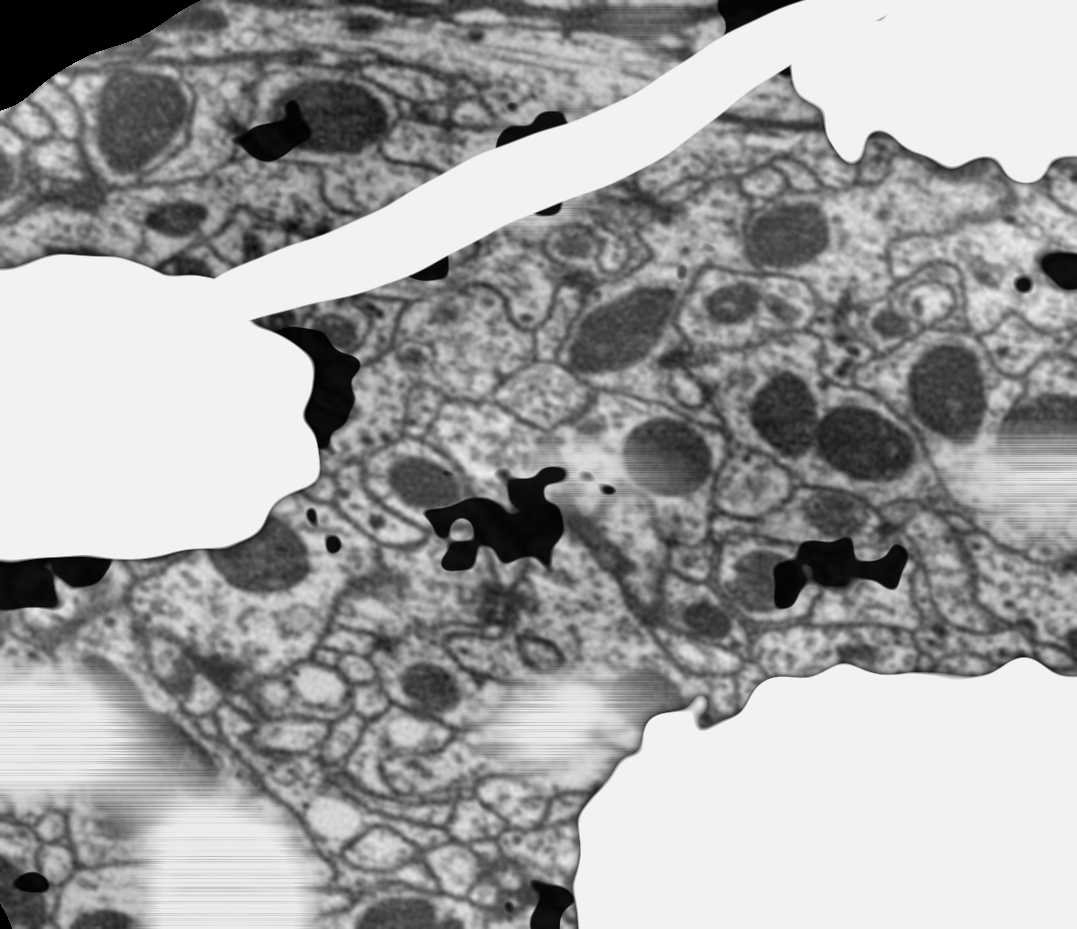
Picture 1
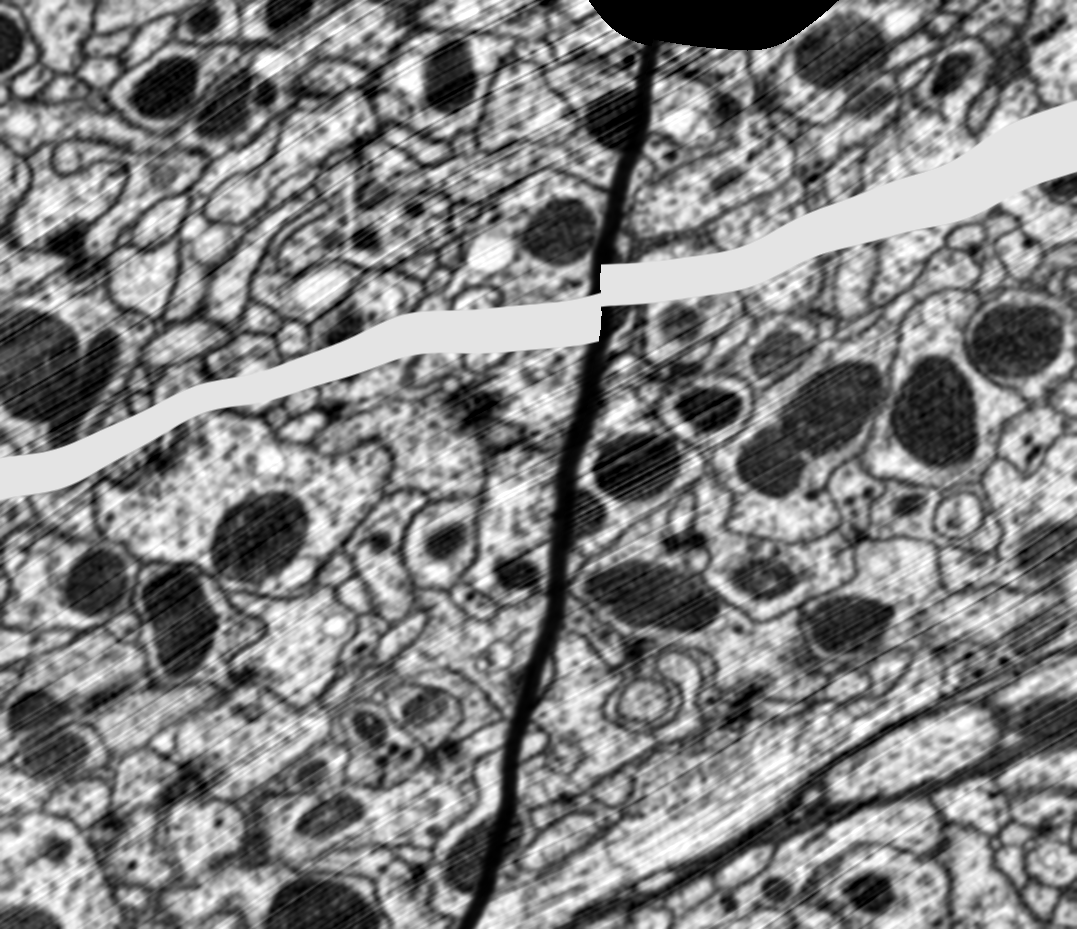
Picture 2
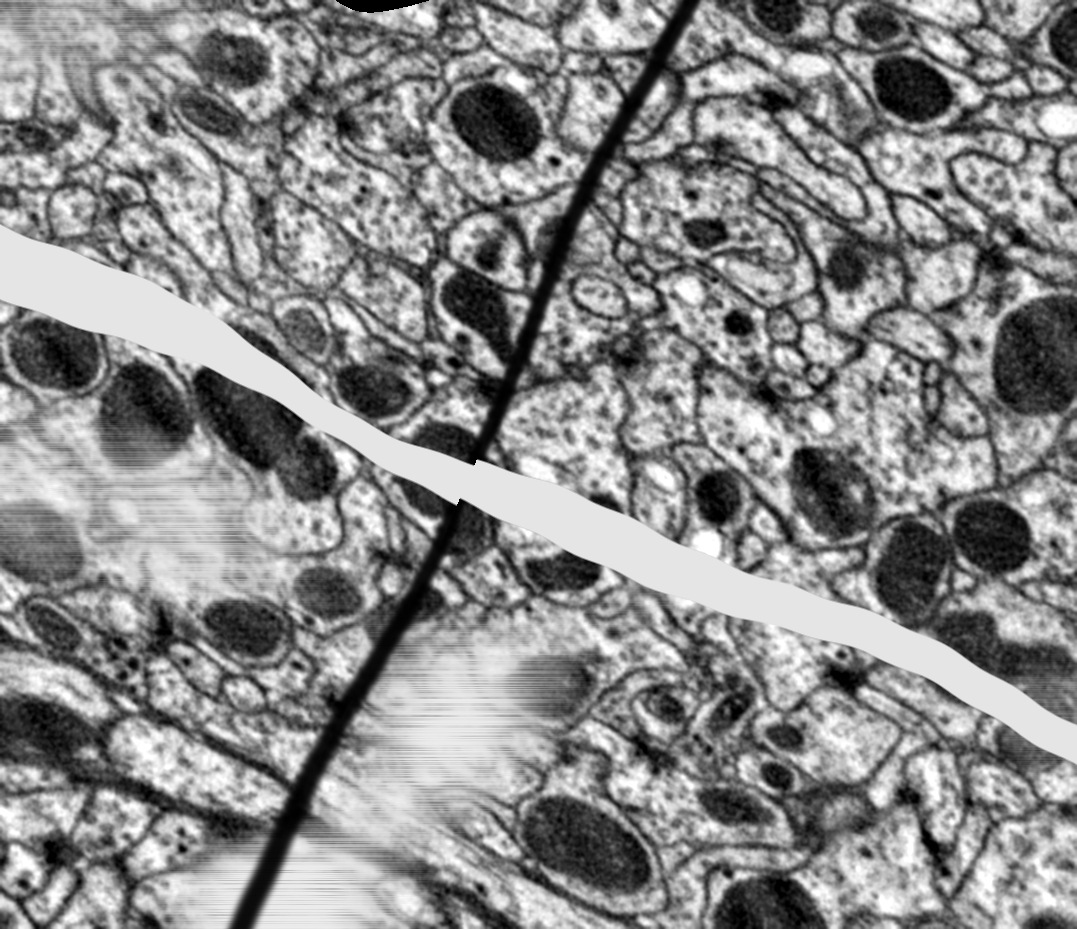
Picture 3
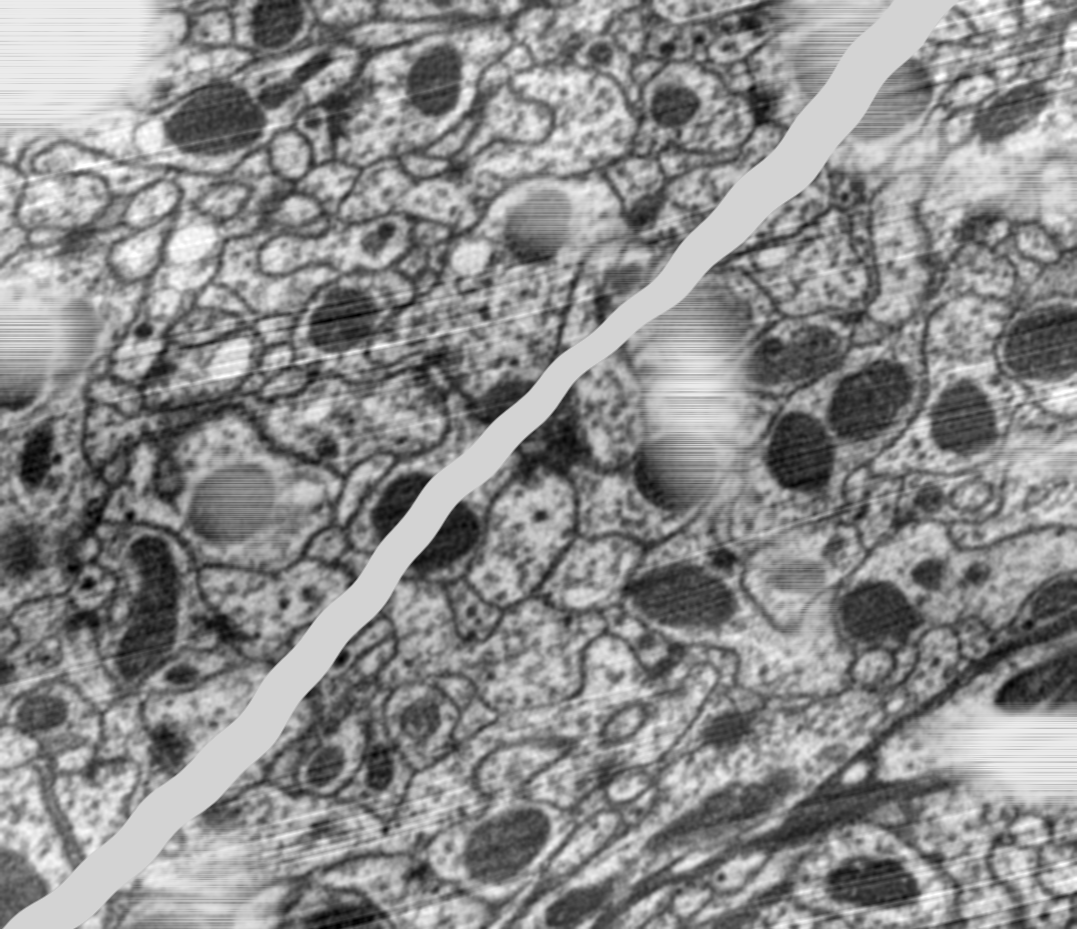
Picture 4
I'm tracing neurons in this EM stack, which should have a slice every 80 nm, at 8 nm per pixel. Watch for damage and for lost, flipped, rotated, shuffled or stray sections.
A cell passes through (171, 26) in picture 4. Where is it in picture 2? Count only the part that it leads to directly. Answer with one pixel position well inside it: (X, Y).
(153, 36)

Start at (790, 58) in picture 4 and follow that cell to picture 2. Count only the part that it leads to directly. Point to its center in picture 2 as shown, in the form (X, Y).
(815, 63)

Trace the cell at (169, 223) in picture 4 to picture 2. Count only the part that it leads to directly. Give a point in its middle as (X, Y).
(141, 281)

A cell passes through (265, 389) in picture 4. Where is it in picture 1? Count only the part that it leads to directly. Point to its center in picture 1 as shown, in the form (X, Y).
(363, 643)

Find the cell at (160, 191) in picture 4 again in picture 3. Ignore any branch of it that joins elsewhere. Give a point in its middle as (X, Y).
(925, 228)

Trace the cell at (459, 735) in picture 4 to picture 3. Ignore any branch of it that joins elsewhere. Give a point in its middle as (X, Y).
(613, 710)

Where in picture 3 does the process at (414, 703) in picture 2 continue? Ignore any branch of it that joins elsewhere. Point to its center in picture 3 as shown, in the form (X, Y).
(660, 713)

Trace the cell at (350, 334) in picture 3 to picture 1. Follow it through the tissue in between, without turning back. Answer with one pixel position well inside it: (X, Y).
(752, 483)

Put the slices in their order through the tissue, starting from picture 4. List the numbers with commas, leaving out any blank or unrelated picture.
4, 1, 2, 3

